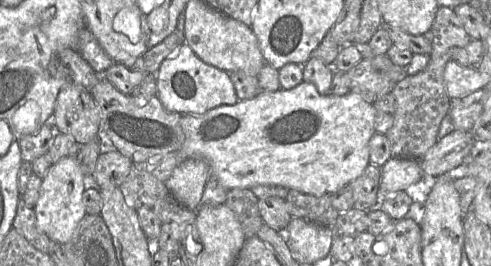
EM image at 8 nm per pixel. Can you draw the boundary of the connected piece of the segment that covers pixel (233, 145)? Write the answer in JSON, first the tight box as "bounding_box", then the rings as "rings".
{"bounding_box":[149,81,376,197],"rings":[[[303,81],[292,89],[259,94],[202,114],[182,114],[183,146],[149,167],[165,182],[182,162],[199,158],[208,163],[210,174],[228,191],[275,185],[317,197],[332,195],[370,164],[369,140],[376,133],[375,116],[373,104],[358,93],[322,95],[313,83]]]}

